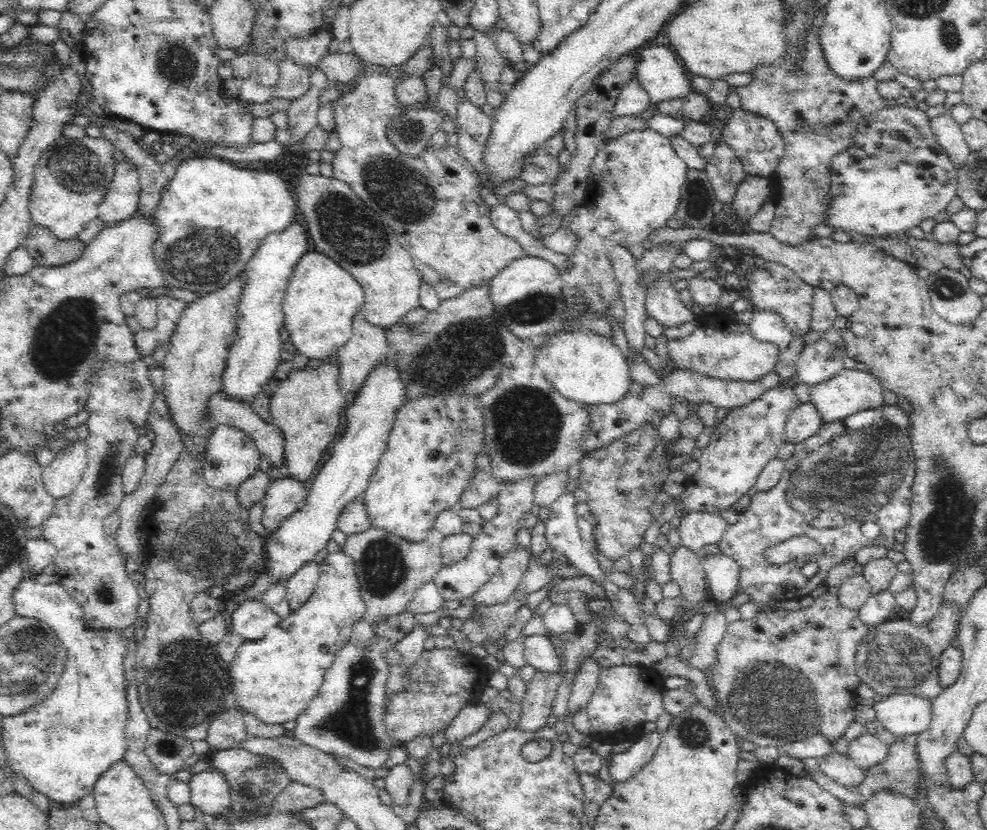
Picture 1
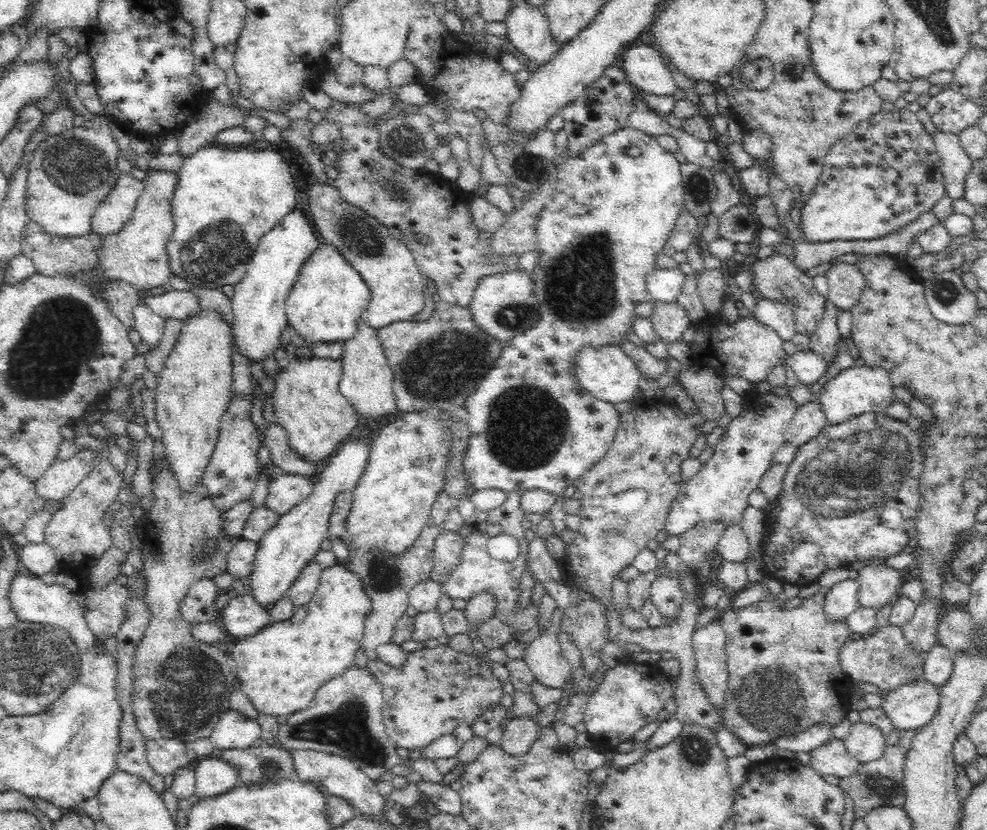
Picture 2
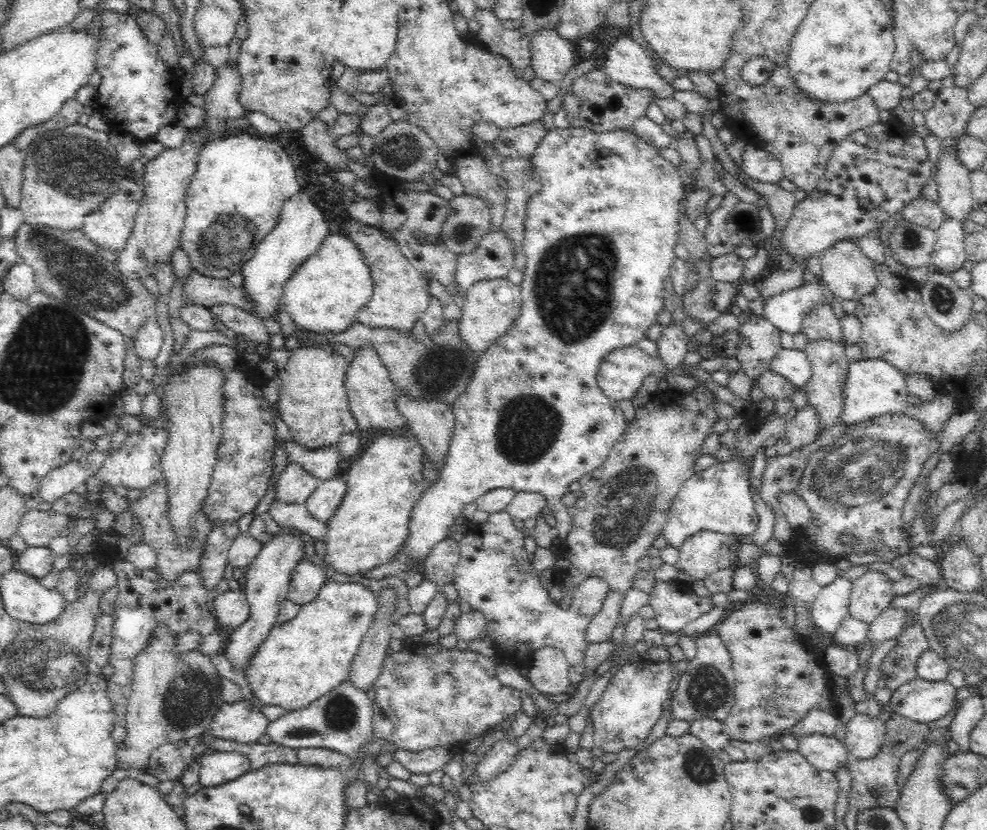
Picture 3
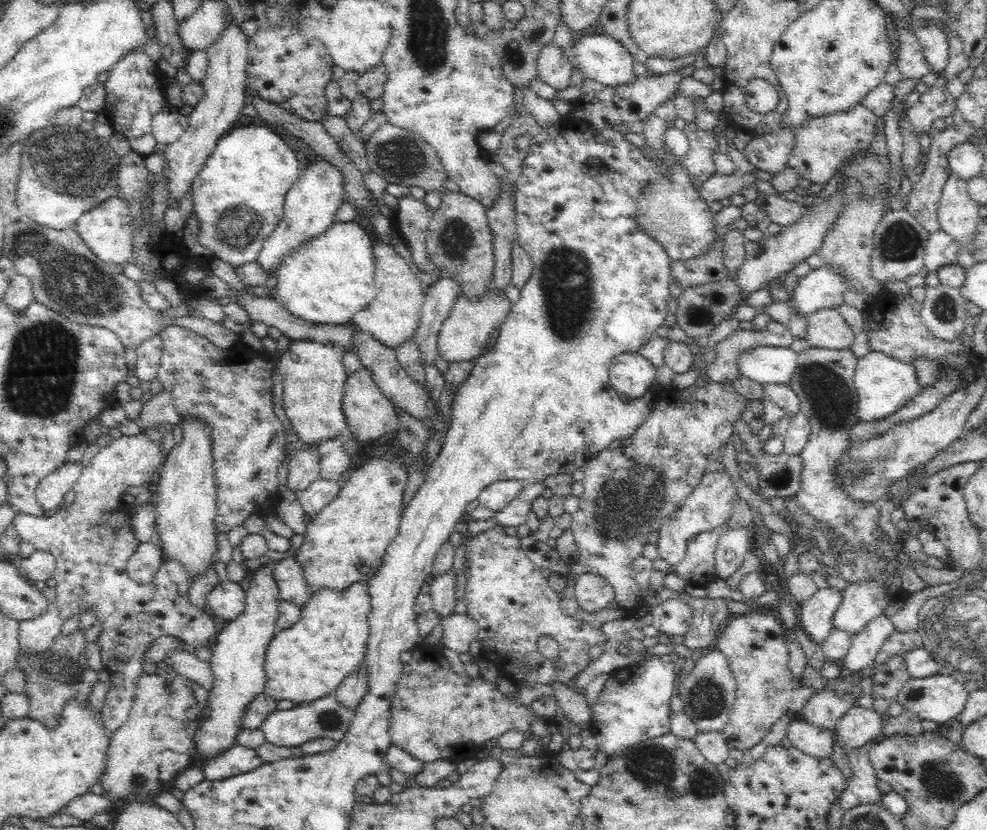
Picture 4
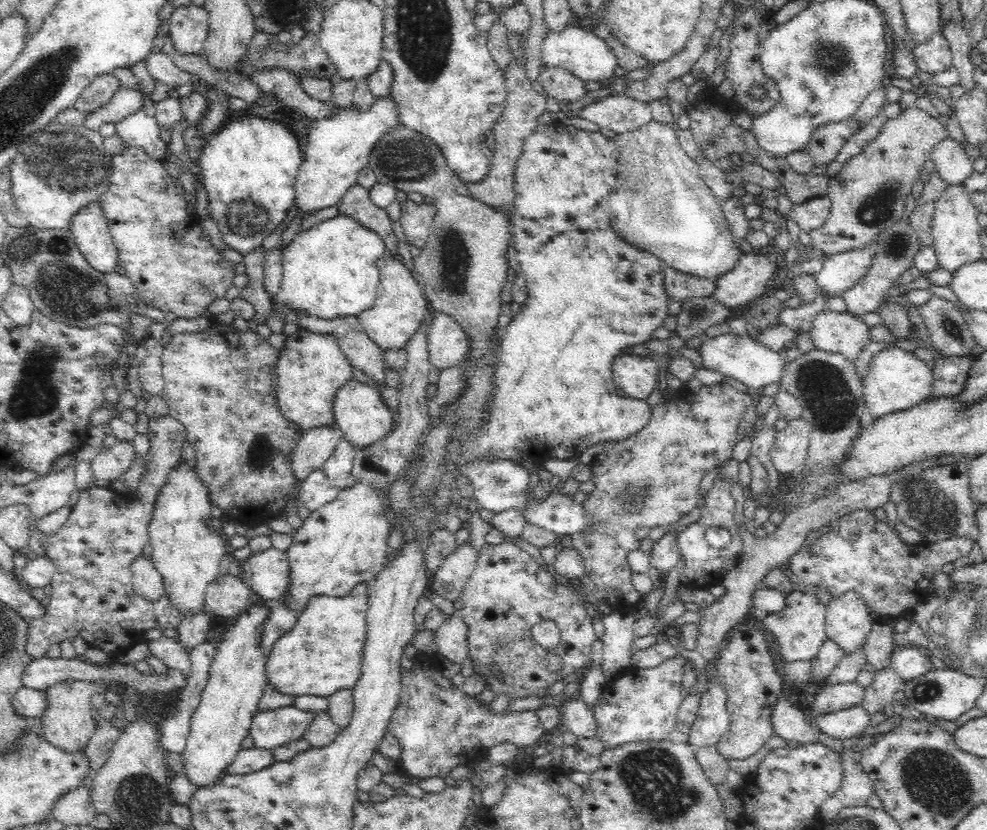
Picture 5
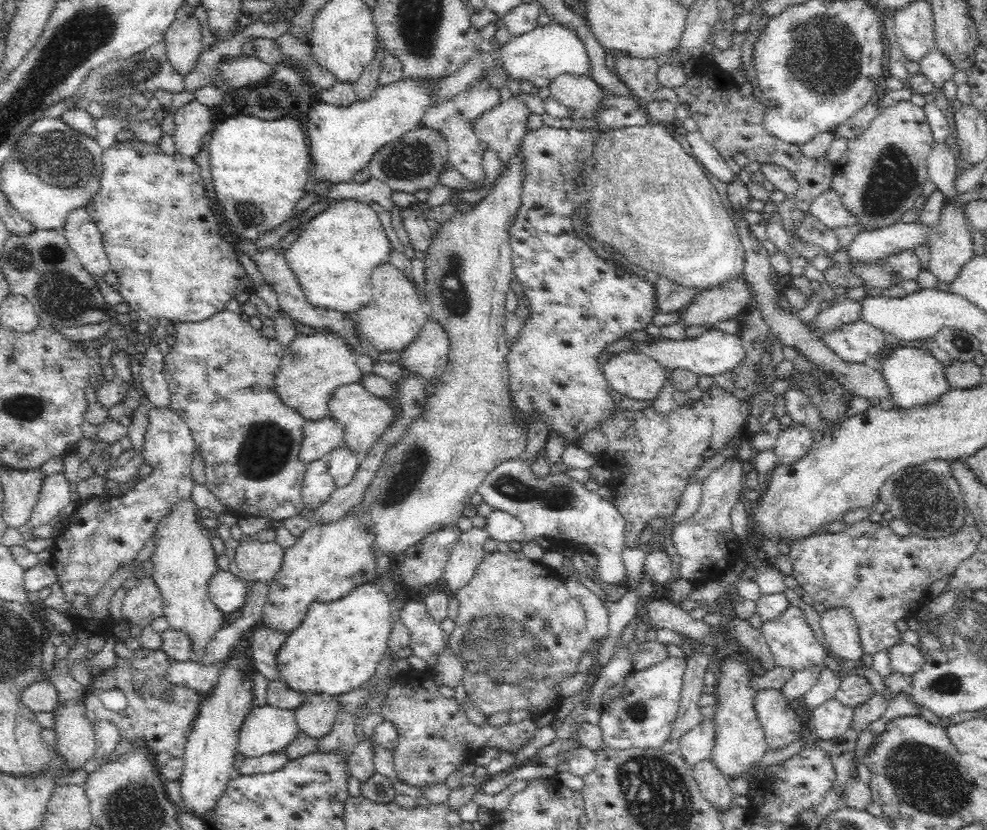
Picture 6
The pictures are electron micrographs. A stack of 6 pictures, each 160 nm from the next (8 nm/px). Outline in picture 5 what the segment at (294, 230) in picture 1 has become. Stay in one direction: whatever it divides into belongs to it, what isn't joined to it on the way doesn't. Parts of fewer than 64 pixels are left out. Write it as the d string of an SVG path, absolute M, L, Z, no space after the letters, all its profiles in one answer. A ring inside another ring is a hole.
M389 97L376 100L369 112L360 114L354 113L352 108L341 108L341 112L334 119L318 120L316 124L312 124L310 140L306 146L305 156L294 182L294 206L296 206L298 214L302 218L306 218L310 214L316 214L318 210L324 210L324 208L330 208L330 206L338 206L346 192L352 186L364 180L361 171L364 168L368 168L370 153L377 140L380 140L380 137L384 136L384 134L388 134L390 130L396 130L400 126L402 125L398 123L394 105L392 105Z

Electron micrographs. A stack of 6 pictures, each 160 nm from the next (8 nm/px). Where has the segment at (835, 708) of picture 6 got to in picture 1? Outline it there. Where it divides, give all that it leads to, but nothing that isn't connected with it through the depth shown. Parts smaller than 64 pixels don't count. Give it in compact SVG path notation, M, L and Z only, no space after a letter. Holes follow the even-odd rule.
M864 732L849 743L846 755L860 770L866 771L882 762L888 753L889 745L880 741L877 735Z

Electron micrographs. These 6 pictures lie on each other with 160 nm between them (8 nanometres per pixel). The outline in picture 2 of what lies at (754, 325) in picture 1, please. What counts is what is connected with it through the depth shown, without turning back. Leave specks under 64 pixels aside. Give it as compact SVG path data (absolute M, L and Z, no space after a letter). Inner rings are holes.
M757 298L753 317L760 326L770 329L782 342L788 342L797 334L794 317L785 304Z

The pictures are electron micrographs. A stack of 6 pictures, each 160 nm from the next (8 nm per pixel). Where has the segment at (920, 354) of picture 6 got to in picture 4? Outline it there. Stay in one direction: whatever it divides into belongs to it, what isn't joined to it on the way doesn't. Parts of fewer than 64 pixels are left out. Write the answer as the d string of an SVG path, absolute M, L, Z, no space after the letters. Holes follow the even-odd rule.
M869 352L866 356L858 358L853 379L857 396L855 415L859 421L878 422L888 418L921 391L914 365L902 364L883 352Z

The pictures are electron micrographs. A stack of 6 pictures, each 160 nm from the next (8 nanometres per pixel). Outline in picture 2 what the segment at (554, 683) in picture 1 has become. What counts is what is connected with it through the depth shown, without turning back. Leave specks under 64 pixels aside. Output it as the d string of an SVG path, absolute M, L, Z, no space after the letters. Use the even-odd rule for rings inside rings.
M536 715L531 717L511 717L503 730L500 745L512 756L522 756L528 752L530 745L540 732Z

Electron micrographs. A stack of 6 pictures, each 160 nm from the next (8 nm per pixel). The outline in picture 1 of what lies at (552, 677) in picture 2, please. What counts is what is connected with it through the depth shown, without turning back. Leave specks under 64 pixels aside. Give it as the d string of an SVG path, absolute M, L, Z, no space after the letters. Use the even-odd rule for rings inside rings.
M545 635L527 636L523 639L524 657L538 672L558 672L558 655Z

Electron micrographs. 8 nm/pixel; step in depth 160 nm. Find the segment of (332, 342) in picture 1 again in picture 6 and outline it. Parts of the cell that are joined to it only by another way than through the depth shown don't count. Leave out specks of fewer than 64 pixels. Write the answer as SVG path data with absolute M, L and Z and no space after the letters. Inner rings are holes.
M341 200L340 203L330 206L330 208L326 208L324 212L304 223L303 227L300 229L298 238L296 238L288 250L285 250L284 255L288 268L293 272L293 275L296 277L296 280L302 287L303 293L310 304L312 304L314 307L324 307L328 309L334 309L338 312L350 313L357 311L359 308L366 306L366 304L370 302L370 299L373 297L373 286L371 283L373 270L379 264L389 262L389 250L391 248L392 246L390 241L384 234L384 229L380 223L380 217L376 215L376 211L374 211L370 205L362 204L358 201Z

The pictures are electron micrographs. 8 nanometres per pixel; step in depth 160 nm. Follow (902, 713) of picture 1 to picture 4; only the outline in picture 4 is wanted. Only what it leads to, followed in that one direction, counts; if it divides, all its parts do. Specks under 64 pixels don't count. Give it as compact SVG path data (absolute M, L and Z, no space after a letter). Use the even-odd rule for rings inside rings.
M937 675L927 678L911 679L897 692L895 700L904 710L912 711L922 720L932 720L938 725L959 716L968 698L969 691L950 675Z

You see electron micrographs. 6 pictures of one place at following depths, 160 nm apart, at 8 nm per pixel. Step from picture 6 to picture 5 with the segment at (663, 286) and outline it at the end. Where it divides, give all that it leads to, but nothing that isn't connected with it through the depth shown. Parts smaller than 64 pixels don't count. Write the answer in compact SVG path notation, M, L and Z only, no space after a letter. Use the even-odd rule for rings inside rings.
M664 267L664 284L669 297L686 300L690 297L705 297L716 290L718 275L700 277L678 271L672 267Z

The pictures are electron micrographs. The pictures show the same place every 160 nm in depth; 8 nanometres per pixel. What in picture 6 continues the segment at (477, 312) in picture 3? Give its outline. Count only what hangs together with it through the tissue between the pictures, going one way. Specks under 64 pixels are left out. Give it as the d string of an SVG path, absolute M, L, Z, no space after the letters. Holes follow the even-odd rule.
M434 318L426 321L416 340L400 352L399 364L420 373L422 377L438 378L448 366L450 339L445 329Z

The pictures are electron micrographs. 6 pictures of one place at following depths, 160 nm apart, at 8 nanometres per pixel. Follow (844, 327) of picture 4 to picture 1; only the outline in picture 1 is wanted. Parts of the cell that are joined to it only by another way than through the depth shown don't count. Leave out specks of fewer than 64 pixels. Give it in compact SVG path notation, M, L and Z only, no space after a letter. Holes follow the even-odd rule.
M766 261L761 267L749 271L744 289L750 307L758 311L775 312L792 335L803 336L810 331L812 289L795 272L784 265Z

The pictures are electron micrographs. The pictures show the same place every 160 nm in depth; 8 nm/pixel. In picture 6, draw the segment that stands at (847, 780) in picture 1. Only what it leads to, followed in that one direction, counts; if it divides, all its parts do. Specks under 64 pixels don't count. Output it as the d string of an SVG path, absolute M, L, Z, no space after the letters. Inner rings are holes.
M778 690L756 692L756 712L766 735L767 748L778 750L789 746L802 732L802 718L790 708Z

